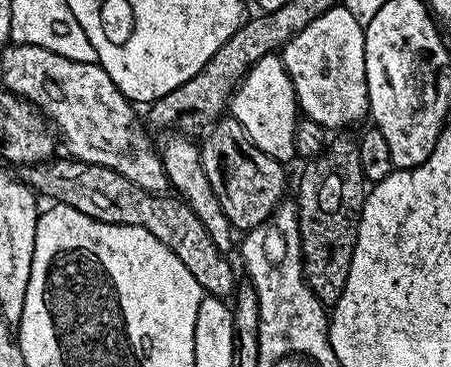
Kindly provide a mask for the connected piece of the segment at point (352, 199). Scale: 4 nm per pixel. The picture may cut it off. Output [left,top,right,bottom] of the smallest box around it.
[295,131,367,307]

